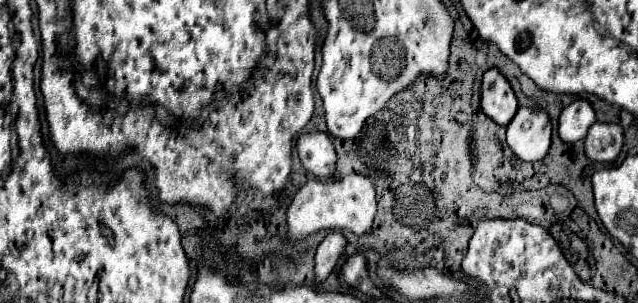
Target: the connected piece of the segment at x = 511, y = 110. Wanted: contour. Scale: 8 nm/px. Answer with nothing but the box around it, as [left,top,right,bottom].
[481,69,517,125]

